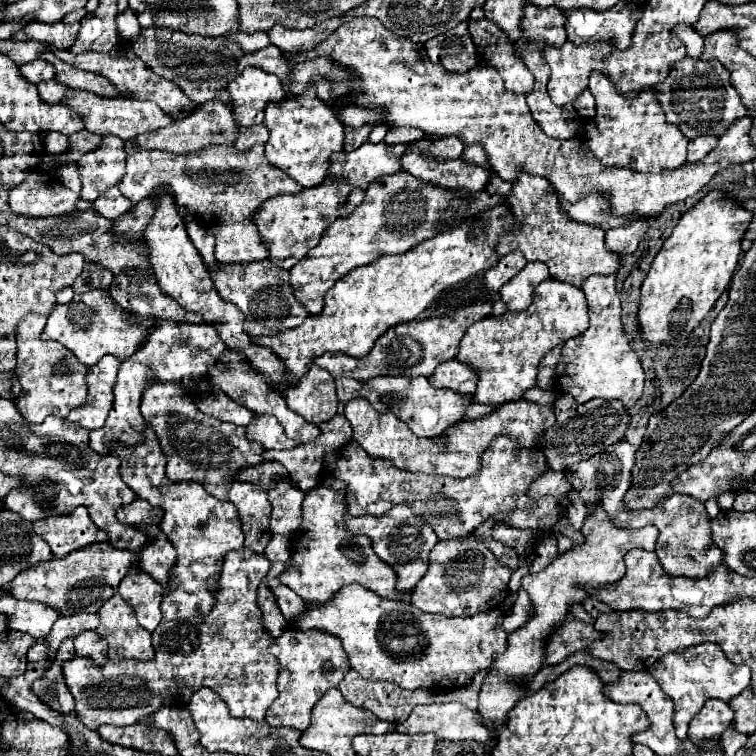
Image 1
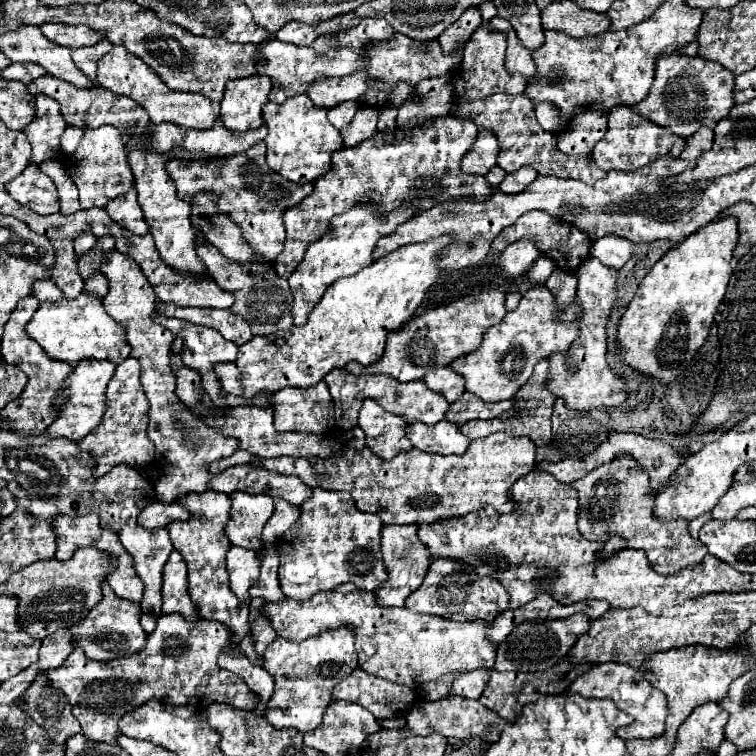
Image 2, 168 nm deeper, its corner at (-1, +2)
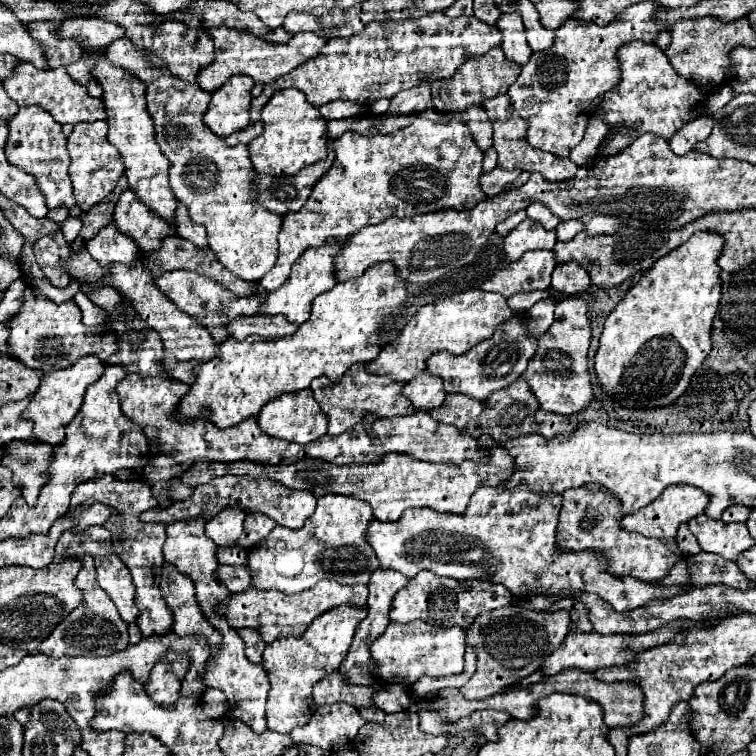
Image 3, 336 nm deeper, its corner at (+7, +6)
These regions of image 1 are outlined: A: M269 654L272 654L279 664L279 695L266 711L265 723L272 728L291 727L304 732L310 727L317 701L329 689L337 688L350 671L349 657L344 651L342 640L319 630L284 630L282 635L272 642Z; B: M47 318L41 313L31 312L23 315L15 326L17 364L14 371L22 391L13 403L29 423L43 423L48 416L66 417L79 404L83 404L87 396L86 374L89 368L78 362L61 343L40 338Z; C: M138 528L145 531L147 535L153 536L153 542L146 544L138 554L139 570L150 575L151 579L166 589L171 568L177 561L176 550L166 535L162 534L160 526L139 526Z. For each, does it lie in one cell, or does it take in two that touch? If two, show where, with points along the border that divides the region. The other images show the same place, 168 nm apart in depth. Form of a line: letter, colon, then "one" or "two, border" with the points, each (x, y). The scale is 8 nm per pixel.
A: one
B: one
C: one

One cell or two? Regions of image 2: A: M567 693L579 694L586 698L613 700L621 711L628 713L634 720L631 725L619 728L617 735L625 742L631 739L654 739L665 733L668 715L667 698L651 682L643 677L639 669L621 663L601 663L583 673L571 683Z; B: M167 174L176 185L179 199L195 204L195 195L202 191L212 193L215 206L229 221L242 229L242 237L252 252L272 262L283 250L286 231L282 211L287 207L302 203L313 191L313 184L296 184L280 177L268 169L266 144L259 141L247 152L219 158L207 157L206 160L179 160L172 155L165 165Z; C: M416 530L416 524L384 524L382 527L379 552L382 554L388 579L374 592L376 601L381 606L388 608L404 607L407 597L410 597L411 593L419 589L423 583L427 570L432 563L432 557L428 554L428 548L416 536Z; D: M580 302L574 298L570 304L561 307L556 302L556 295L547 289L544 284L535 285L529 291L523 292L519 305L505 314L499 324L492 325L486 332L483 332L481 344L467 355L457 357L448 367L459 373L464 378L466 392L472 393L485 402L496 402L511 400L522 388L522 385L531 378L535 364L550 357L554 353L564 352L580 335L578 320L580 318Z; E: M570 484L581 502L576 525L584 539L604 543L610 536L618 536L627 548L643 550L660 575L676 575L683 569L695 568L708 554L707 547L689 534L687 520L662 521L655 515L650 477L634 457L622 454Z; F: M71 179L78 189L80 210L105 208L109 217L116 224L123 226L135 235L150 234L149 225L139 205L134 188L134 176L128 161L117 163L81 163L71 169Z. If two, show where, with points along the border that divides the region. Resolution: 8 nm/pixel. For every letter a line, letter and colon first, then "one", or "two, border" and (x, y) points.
A: one
B: one
C: one
D: one
E: one
F: two, border (133, 188), (129, 188), (122, 195), (109, 200), (104, 207)

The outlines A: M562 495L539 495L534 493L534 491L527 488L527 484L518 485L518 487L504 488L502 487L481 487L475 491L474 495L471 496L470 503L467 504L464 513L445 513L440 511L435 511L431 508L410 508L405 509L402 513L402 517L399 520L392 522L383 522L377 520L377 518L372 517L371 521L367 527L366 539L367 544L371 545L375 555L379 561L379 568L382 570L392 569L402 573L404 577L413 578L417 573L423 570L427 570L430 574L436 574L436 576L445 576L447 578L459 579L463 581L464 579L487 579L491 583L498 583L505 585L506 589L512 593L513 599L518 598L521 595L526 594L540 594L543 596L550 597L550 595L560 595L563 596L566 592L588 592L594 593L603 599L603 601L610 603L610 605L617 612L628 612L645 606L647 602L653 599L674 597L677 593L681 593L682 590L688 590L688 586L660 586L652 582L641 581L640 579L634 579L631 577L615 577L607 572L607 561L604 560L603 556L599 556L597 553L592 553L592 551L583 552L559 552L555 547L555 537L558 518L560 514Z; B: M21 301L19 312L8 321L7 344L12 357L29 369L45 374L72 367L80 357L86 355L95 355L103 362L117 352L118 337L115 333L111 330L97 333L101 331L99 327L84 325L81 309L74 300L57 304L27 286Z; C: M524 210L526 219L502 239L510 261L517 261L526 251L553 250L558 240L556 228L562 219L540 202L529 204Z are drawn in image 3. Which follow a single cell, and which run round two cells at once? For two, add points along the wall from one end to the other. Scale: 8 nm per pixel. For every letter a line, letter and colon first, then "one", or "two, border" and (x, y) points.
A: one
B: one
C: two, border (527, 217), (536, 220), (549, 230), (555, 230)

